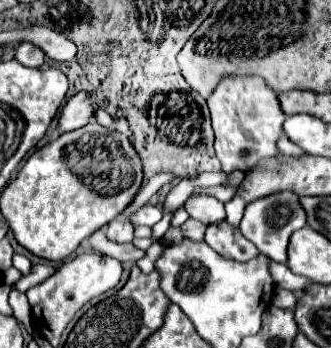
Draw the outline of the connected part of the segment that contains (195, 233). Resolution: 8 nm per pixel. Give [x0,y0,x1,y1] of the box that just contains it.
[181,218,207,242]

